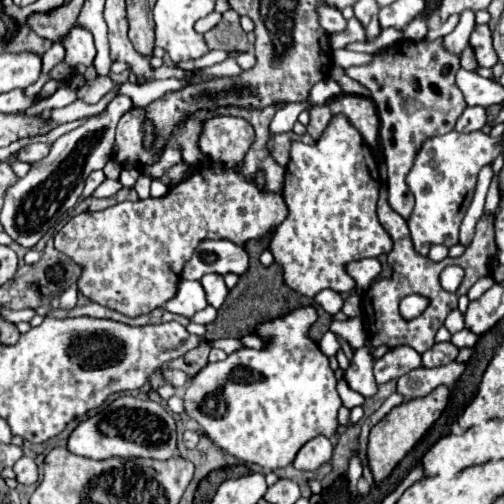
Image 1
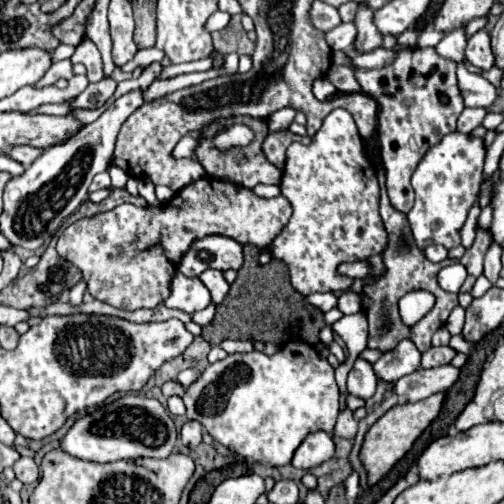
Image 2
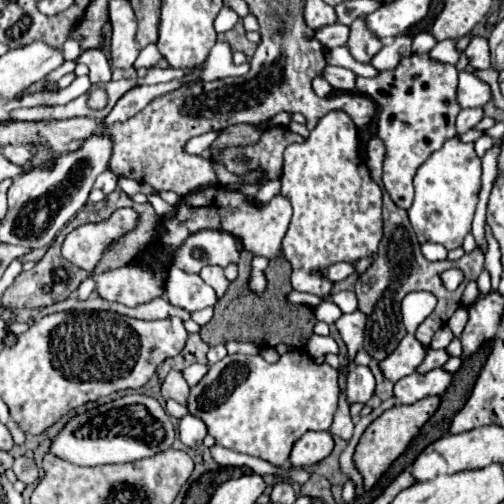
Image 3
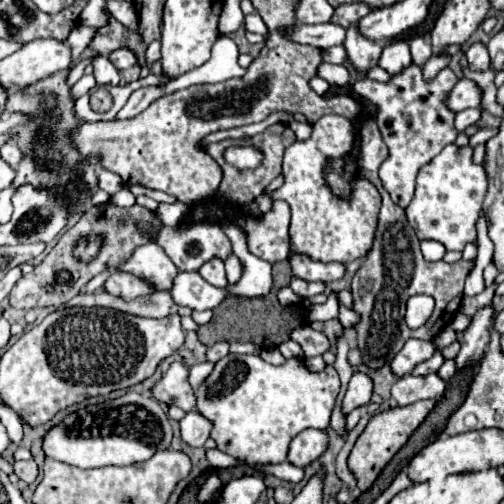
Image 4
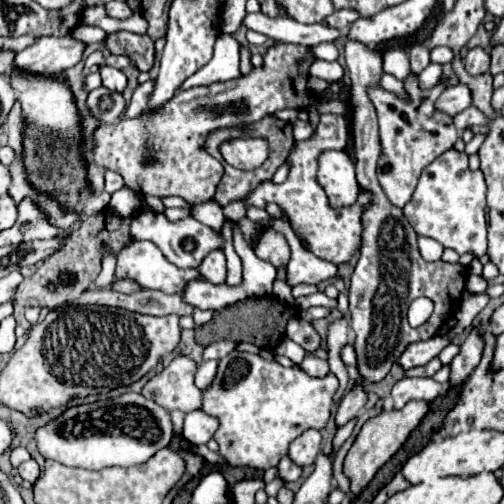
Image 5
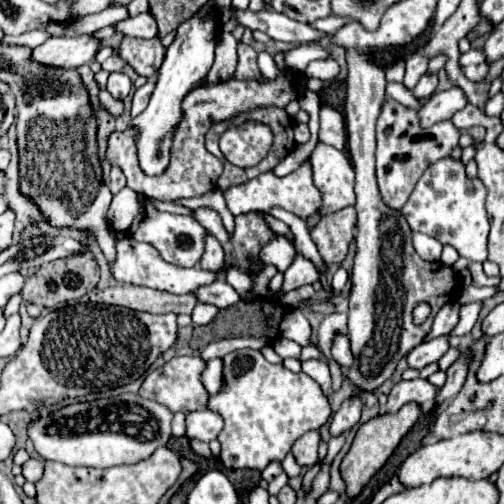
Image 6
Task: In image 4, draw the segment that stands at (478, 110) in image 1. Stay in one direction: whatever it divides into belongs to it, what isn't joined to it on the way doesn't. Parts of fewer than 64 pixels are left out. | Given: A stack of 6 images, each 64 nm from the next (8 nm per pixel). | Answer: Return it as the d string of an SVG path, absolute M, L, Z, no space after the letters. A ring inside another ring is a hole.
M468 108L464 112L458 112L456 114L456 130L461 133L468 127L476 124L481 118L481 110L479 108Z

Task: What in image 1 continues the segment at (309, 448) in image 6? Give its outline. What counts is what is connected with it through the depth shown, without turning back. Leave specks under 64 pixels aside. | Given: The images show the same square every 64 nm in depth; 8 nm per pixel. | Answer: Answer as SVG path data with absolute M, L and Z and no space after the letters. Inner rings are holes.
M316 436L300 448L292 464L298 470L318 470L322 464L326 464L332 458L332 452L334 452L332 442L326 436Z

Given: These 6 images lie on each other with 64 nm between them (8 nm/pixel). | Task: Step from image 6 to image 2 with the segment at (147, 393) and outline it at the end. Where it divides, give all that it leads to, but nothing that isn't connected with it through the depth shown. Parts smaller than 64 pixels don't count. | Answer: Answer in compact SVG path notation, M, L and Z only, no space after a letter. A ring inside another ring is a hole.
M168 380L164 386L162 386L162 392L164 392L164 396L166 398L170 398L170 396L184 396L184 386L180 384L180 382L176 382L176 380Z

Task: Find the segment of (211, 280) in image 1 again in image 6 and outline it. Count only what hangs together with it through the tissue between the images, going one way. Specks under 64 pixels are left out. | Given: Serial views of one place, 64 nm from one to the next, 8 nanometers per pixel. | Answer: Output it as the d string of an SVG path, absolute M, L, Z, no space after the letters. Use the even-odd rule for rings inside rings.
M206 234L206 238L204 238L204 254L202 254L200 266L204 270L220 272L220 264L224 264L224 250L220 248L220 242L212 234Z

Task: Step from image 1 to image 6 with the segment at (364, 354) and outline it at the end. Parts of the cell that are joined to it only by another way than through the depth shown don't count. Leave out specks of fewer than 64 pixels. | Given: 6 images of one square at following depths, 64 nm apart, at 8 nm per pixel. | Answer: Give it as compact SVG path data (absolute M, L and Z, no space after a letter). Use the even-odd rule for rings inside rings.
M360 396L348 398L348 400L340 406L340 410L334 414L334 418L332 418L332 422L330 422L330 434L332 434L332 436L340 436L342 432L346 432L346 430L350 430L352 426L356 426L358 420L360 420L360 410L362 410L362 400L360 400Z

